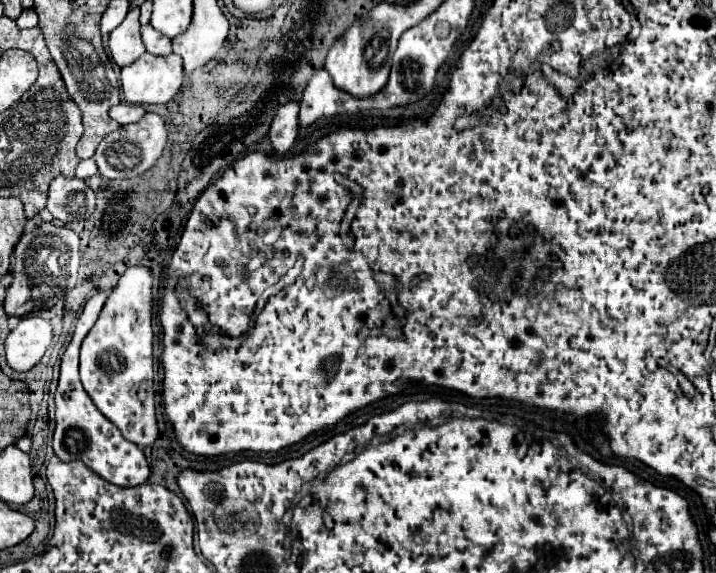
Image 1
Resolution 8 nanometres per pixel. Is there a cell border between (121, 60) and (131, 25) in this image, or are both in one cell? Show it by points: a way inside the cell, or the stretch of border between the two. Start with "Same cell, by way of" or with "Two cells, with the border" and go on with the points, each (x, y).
Same cell, by way of (121, 43)

